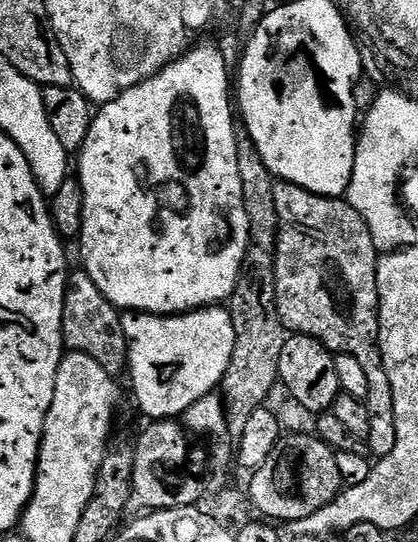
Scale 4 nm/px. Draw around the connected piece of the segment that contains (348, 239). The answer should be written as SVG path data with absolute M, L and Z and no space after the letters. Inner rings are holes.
M276 181L273 188L273 200L277 204L277 216L279 217L279 235L275 245L275 303L277 312L281 316L283 326L291 334L304 334L313 336L321 344L325 344L327 349L335 354L348 354L357 359L361 368L365 368L365 377L369 379L369 392L366 396L366 404L369 408L369 436L365 439L367 449L376 459L389 456L393 452L393 444L397 444L397 420L393 413L393 388L389 388L389 376L383 367L383 357L379 351L379 293L377 292L377 264L381 254L373 244L373 236L365 224L363 217L351 206L351 203L343 198L323 198L320 194L314 194L308 190L302 190L297 184L292 182Z

